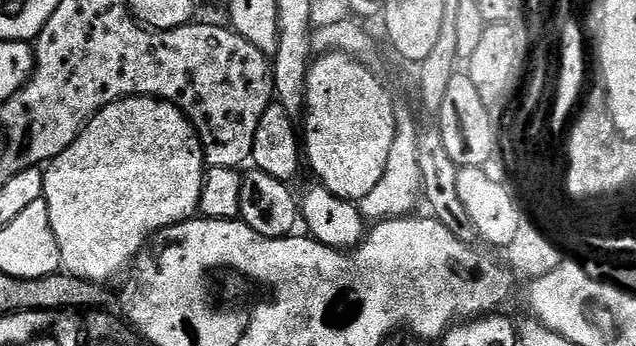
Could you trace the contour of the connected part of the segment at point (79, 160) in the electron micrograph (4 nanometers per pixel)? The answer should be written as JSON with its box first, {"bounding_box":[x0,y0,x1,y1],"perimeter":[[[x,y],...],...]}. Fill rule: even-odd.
{"bounding_box":[43,97,207,283],"perimeter":[[[125,97],[121,101],[111,103],[99,110],[89,120],[87,127],[79,135],[79,139],[75,139],[75,143],[71,143],[71,147],[67,147],[67,151],[63,151],[55,160],[48,162],[44,172],[45,193],[43,200],[51,211],[53,230],[55,231],[55,239],[59,243],[64,272],[84,281],[106,283],[105,281],[111,280],[112,277],[119,276],[128,265],[130,268],[158,233],[198,216],[201,208],[207,162],[205,149],[201,145],[201,137],[197,134],[196,127],[186,119],[185,112],[178,105],[173,104],[171,101],[163,101],[159,97]]]}

